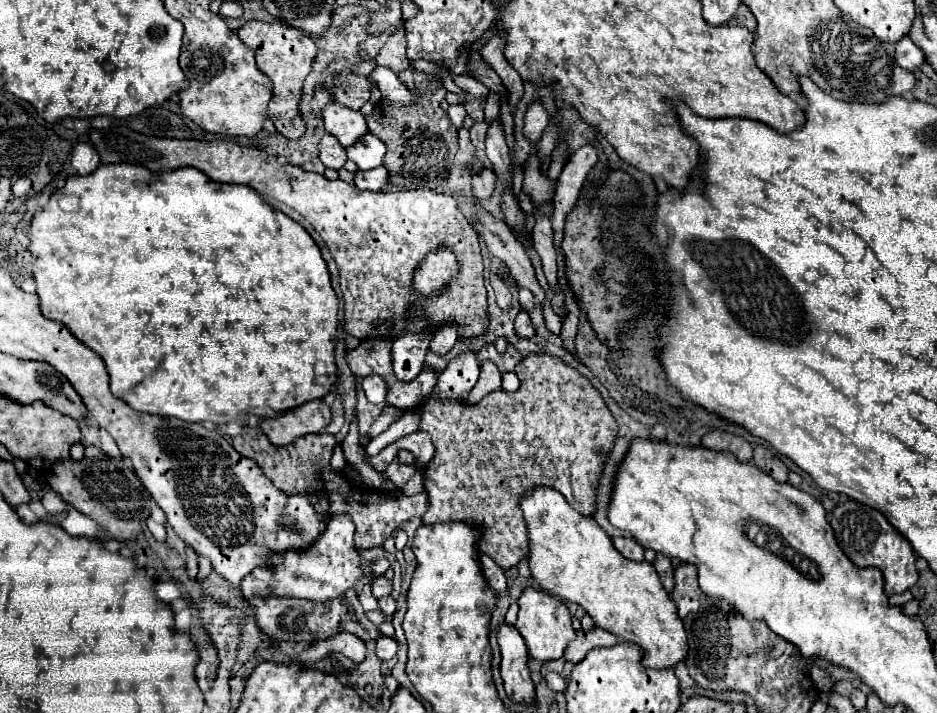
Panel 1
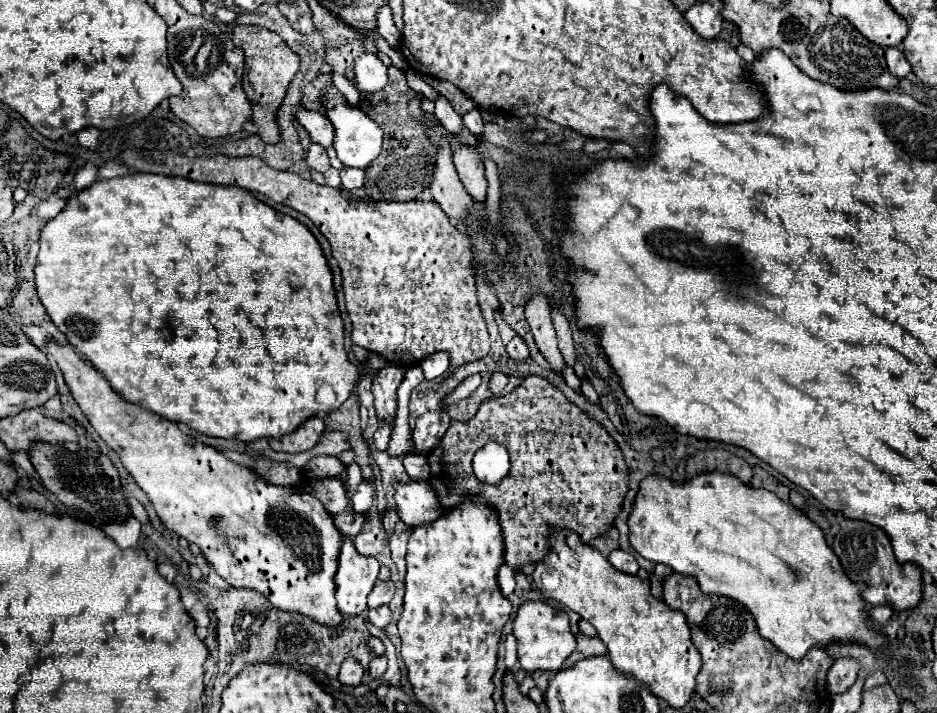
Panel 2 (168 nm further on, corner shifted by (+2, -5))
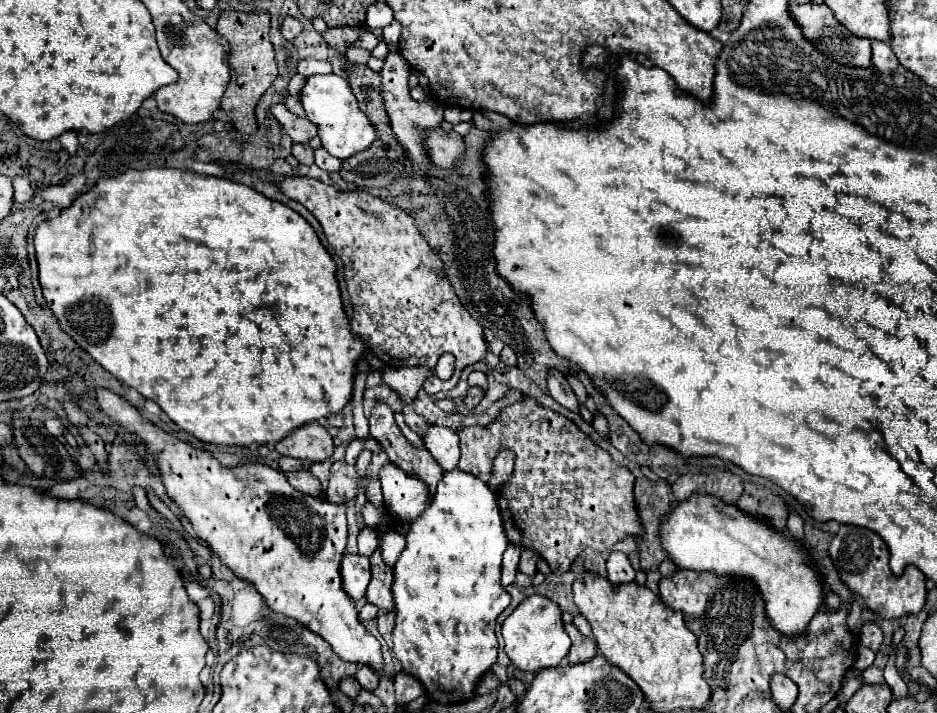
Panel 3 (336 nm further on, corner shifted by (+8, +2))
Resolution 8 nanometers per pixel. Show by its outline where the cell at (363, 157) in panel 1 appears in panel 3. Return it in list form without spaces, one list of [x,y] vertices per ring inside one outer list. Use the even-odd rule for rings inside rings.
[[[336,73],[330,75],[312,75],[306,79],[306,85],[300,93],[306,117],[318,125],[318,137],[322,139],[322,147],[338,159],[348,159],[354,153],[368,149],[376,139],[374,125],[370,119],[360,111],[356,97],[352,95],[348,81]]]

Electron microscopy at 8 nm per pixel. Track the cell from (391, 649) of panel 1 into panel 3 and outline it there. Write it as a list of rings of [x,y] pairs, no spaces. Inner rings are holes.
[[[362,665],[362,667],[358,669],[356,679],[358,679],[358,683],[360,683],[364,689],[368,689],[368,691],[374,691],[376,685],[378,685],[378,675],[376,675],[376,671],[374,671],[372,667],[368,667],[368,665]]]

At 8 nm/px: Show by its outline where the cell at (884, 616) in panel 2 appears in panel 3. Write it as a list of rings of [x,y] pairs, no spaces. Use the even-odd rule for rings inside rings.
[[[866,621],[862,625],[862,635],[860,635],[860,641],[864,647],[870,647],[872,651],[878,651],[880,643],[882,643],[882,629],[878,627],[876,621]]]

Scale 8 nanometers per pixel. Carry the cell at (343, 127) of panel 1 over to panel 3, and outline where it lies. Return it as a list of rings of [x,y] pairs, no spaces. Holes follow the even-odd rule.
[[[284,103],[272,105],[272,115],[280,121],[280,125],[292,137],[294,143],[308,143],[310,139],[314,139],[318,135],[318,129],[312,121],[308,121],[306,117],[298,117],[298,115],[290,113]]]

